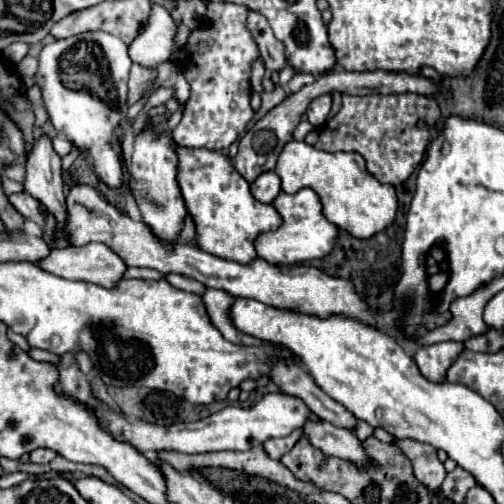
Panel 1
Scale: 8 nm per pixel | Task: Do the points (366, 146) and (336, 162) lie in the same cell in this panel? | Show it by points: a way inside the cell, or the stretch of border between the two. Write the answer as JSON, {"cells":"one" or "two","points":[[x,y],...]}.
{"cells":"two","points":[[315,145],[317,148],[329,151],[330,153],[338,151],[359,153],[365,159],[370,175],[373,175],[380,183],[392,185],[395,188]]}

